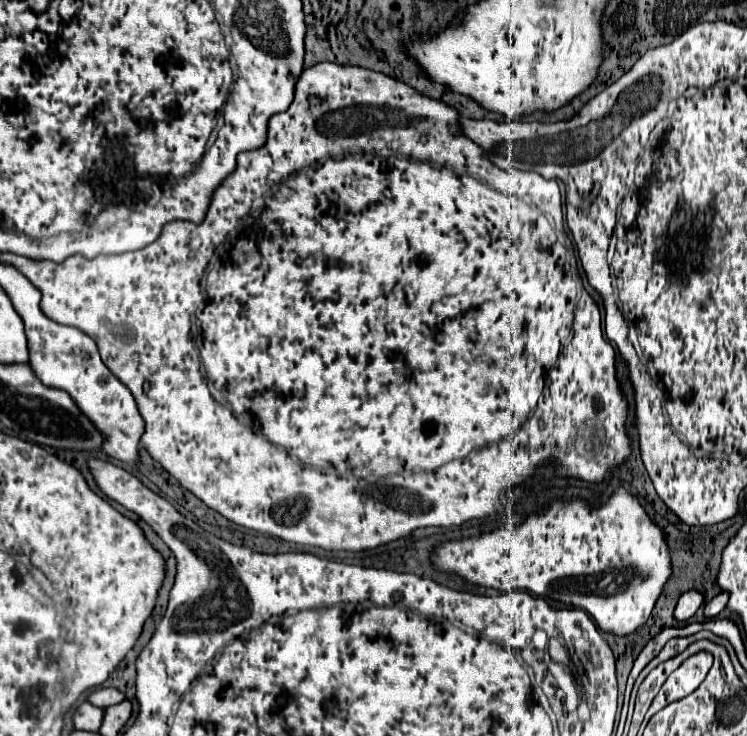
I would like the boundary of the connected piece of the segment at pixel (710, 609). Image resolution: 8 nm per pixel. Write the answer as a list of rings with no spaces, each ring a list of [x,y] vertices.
[[[728,593],[716,595],[712,601],[708,601],[708,603],[704,605],[704,617],[706,617],[706,619],[714,619],[714,617],[726,607],[726,603],[728,603]]]

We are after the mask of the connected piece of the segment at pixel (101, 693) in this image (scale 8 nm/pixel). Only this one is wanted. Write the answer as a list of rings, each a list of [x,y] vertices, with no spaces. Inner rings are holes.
[[[100,687],[100,689],[94,689],[88,699],[92,705],[98,705],[98,707],[110,707],[110,705],[116,705],[120,701],[124,701],[124,695],[118,691],[118,689],[106,689],[106,687]]]

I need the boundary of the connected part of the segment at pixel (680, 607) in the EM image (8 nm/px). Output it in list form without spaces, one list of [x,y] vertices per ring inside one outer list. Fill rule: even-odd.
[[[686,591],[680,599],[678,599],[678,605],[674,609],[674,619],[678,623],[684,623],[688,621],[696,611],[698,607],[702,605],[702,595],[698,591]]]

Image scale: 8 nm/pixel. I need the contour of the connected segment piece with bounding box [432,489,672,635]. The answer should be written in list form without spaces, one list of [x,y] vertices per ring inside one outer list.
[[[620,489],[600,509],[590,509],[580,501],[556,501],[542,515],[532,515],[522,525],[519,525],[519,519],[515,519],[516,499],[509,498],[509,501],[512,512],[498,531],[440,545],[432,555],[436,567],[440,571],[454,571],[476,585],[506,591],[528,589],[540,597],[550,597],[554,601],[580,607],[594,617],[602,631],[616,635],[634,633],[650,617],[672,569],[664,535],[650,521],[636,497]]]

